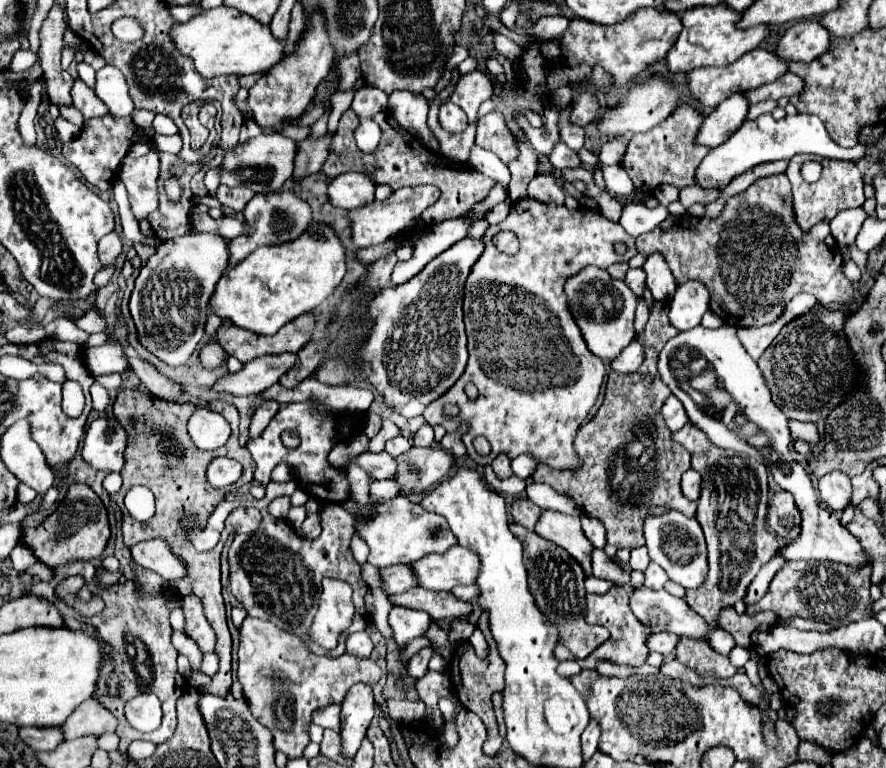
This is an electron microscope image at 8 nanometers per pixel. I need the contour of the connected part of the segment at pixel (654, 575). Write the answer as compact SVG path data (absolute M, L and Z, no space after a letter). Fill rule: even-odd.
M650 562L649 566L645 570L645 582L644 586L653 589L663 589L665 582L668 580L668 576L665 571L656 563Z

